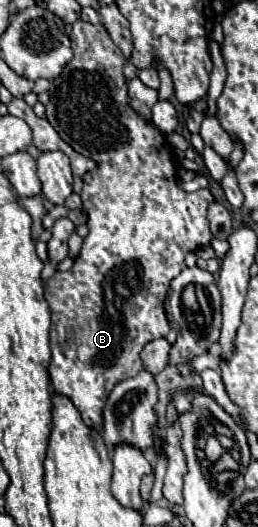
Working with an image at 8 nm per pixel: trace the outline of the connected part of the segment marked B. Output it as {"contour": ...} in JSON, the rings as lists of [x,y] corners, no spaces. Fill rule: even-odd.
{"contour":[[[77,19],[73,23],[71,39],[75,57],[63,73],[53,79],[47,121],[75,151],[93,157],[97,169],[83,177],[85,185],[81,201],[87,213],[89,235],[83,239],[81,253],[69,271],[57,271],[49,281],[45,281],[45,299],[51,307],[49,375],[53,391],[67,395],[89,427],[101,429],[101,411],[111,389],[119,381],[135,377],[143,369],[139,355],[145,343],[167,337],[171,329],[163,309],[169,283],[183,271],[187,251],[197,251],[211,243],[213,235],[209,231],[207,207],[213,201],[213,195],[209,189],[199,189],[195,193],[179,189],[177,167],[169,147],[163,147],[161,133],[129,107],[123,77],[125,55],[111,41],[107,29]],[[103,171],[109,173],[99,181]]]}

